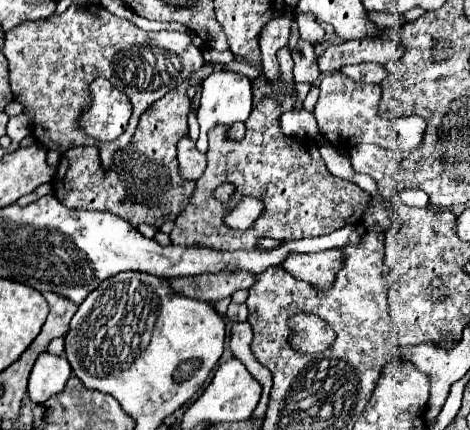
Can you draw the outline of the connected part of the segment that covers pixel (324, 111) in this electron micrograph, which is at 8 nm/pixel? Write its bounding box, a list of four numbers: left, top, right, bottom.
[315,72,425,152]

